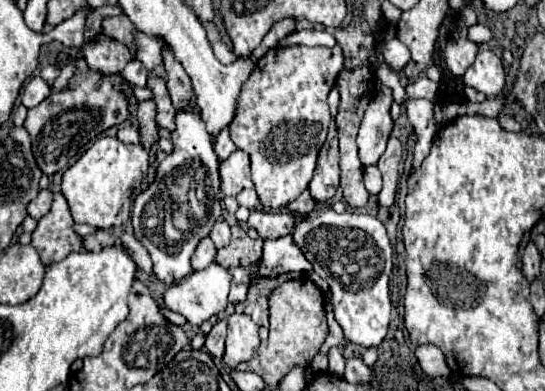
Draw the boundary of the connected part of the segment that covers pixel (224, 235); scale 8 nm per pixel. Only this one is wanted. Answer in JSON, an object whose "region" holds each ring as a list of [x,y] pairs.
{"region":[[[217,222],[209,238],[215,242],[215,246],[217,246],[217,248],[227,246],[227,244],[229,244],[229,240],[231,240],[231,228],[229,228],[229,224],[227,224],[227,222]]]}

